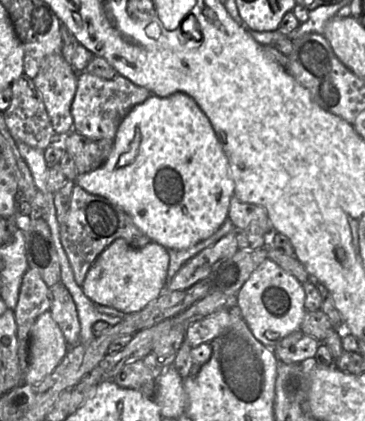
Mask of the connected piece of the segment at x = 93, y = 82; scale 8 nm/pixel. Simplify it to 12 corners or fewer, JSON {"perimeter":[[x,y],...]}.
{"perimeter":[[78,72],[73,130],[115,139],[151,95],[118,75]]}

